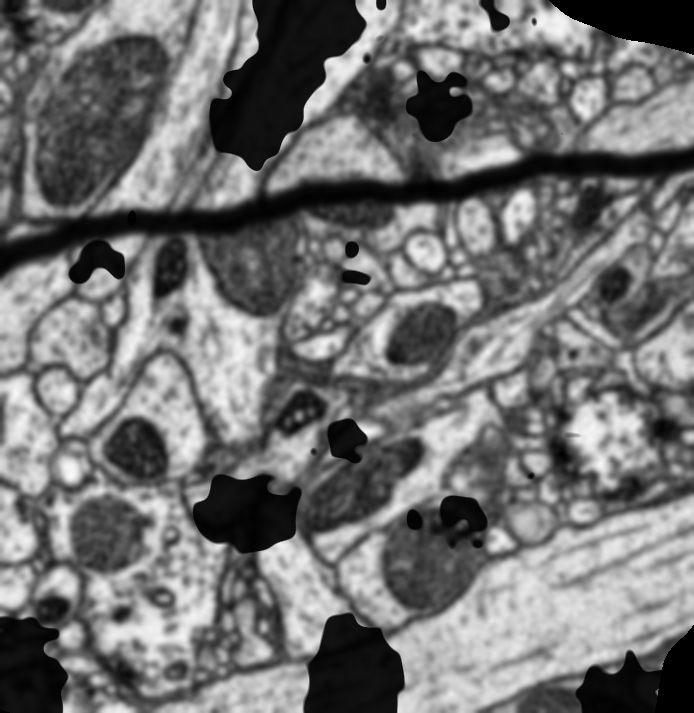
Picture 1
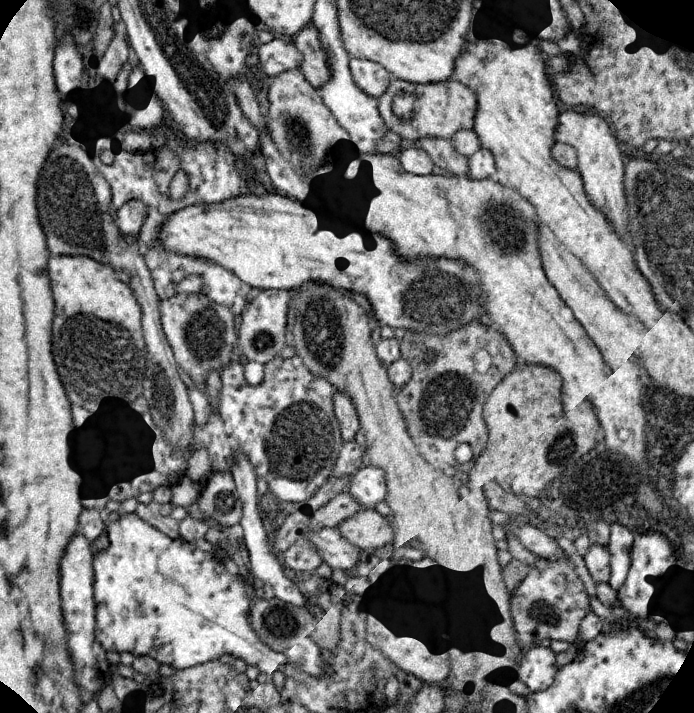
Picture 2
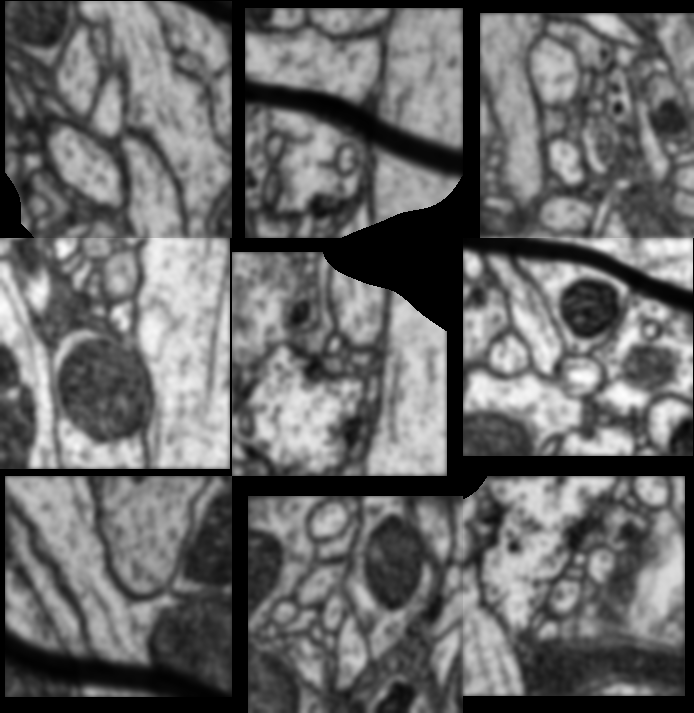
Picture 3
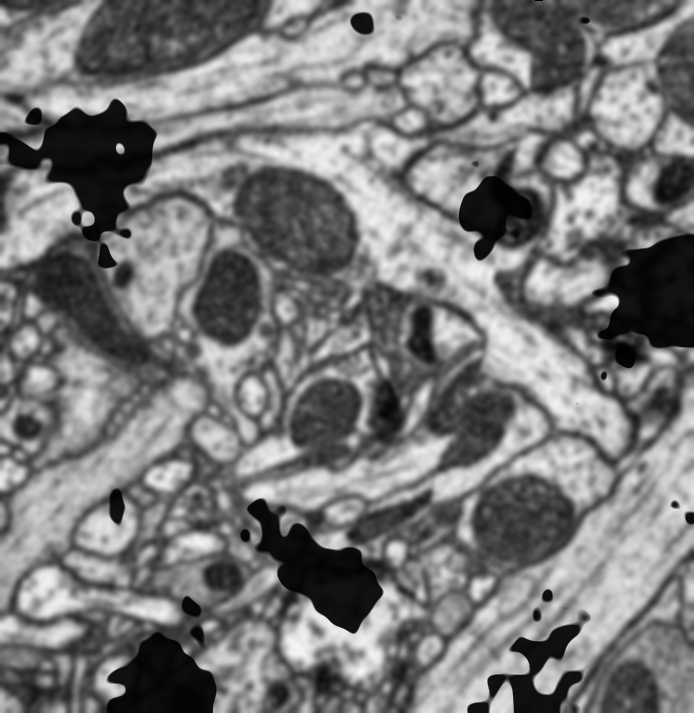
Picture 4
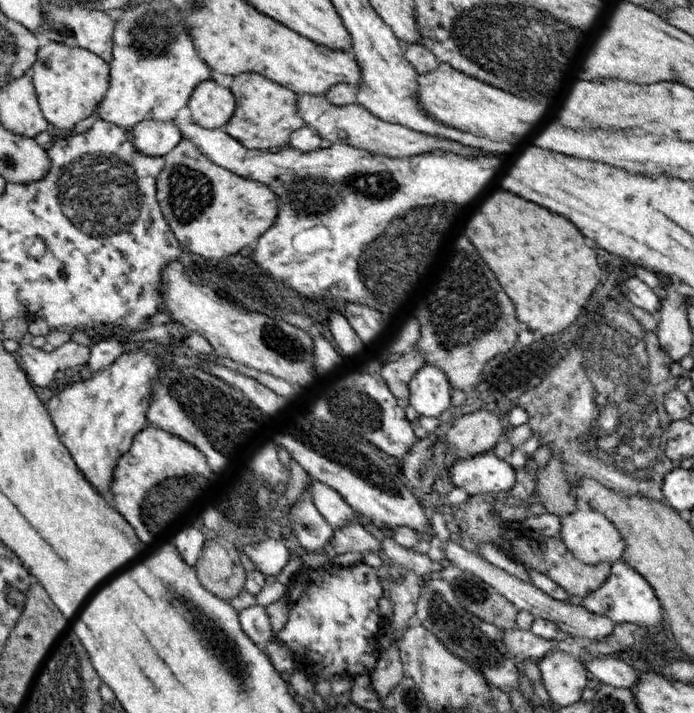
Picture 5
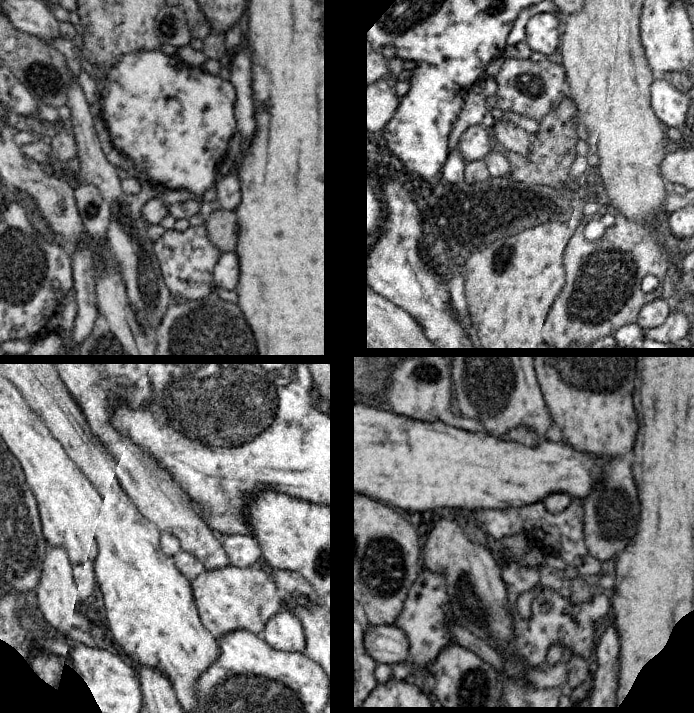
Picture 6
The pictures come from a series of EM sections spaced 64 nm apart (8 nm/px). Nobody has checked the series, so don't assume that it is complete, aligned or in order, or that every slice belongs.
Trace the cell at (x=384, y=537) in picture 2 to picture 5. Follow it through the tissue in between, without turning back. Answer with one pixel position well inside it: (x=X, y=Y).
(x=474, y=434)

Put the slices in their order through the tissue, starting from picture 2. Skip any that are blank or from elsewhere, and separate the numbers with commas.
2, 6, 4, 3, 1, 5

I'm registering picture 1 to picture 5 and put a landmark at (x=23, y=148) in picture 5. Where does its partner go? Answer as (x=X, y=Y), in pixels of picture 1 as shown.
(x=42, y=592)

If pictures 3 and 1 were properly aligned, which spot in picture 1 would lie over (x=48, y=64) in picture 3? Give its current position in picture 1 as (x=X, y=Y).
(x=30, y=206)

